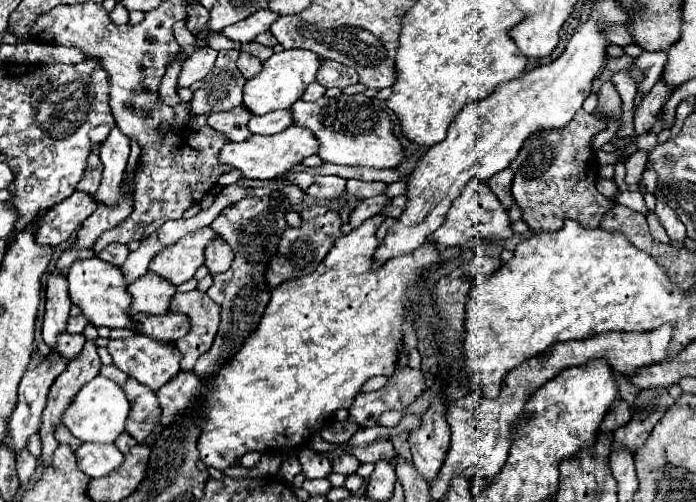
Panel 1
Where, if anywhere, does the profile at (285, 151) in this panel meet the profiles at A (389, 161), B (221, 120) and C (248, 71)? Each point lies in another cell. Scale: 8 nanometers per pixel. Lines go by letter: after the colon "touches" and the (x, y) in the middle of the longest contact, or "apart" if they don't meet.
A: touches (312, 132)
B: touches (241, 140)
C: apart

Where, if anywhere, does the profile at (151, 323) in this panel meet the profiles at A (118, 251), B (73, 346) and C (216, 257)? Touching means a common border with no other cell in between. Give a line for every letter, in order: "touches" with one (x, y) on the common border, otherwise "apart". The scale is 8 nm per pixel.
A: apart
B: apart
C: apart

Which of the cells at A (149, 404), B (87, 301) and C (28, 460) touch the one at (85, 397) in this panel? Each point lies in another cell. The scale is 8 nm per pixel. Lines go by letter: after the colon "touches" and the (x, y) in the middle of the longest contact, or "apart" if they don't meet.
A: touches (130, 406)
B: apart
C: apart

